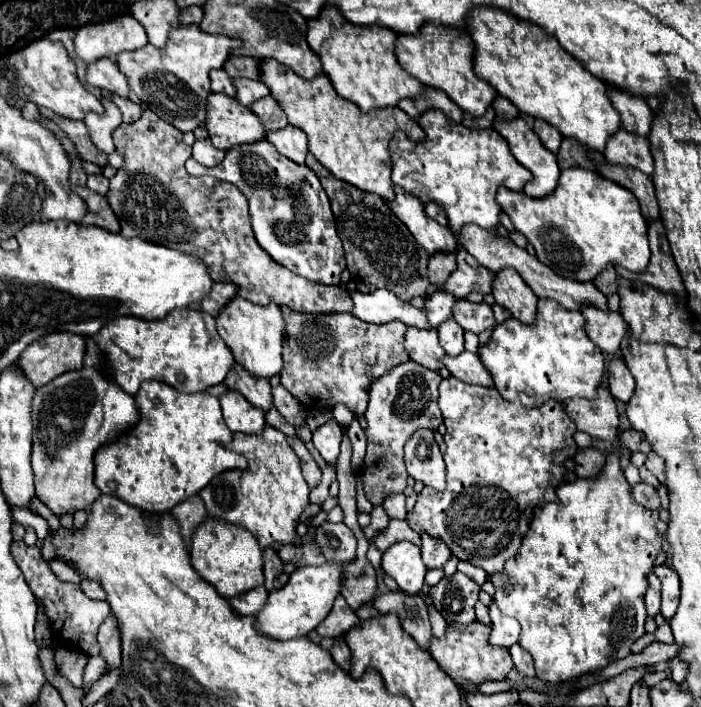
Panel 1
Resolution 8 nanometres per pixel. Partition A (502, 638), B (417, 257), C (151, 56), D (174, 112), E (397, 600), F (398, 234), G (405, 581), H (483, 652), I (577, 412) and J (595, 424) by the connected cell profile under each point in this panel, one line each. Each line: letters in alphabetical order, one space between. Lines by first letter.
A
B F
C D
E
G
H
I J

